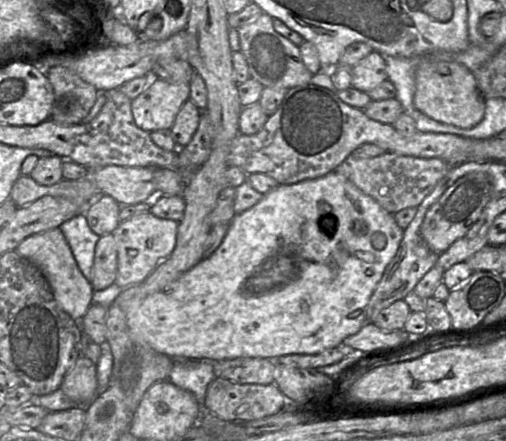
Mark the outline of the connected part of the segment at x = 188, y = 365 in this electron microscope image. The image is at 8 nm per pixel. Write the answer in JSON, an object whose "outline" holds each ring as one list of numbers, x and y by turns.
{"outline":[[175,360,168,380,191,392,203,411,206,390,215,377,213,362,210,360]]}

